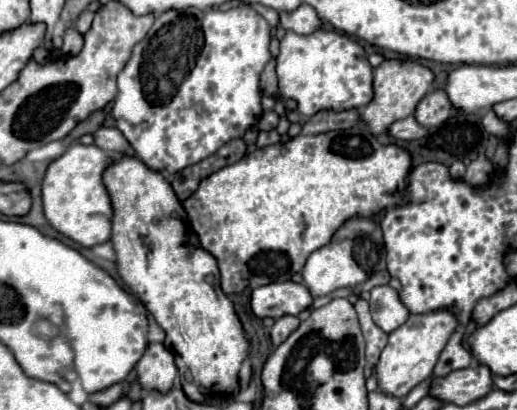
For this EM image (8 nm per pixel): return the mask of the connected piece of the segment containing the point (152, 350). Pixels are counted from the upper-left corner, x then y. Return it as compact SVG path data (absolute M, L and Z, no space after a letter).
M149 343L135 369L145 391L157 389L165 393L173 387L173 381L177 377L175 355L163 343Z

